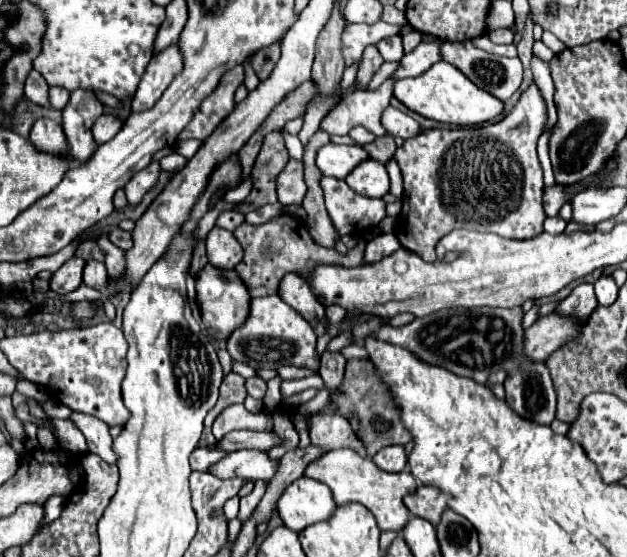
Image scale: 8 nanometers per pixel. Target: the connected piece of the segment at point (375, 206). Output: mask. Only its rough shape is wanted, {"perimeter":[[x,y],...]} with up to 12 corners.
{"perimeter":[[322,176],[340,236],[362,236],[386,216],[384,202]]}

